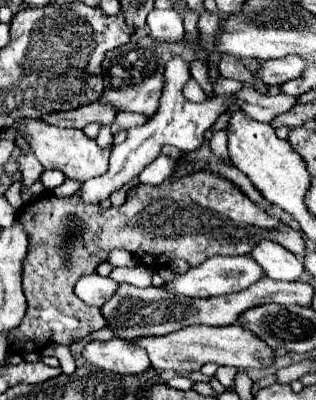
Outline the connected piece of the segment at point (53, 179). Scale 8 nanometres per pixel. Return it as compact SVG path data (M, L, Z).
M43 171L41 181L43 181L45 189L55 189L65 181L65 175L61 171Z

